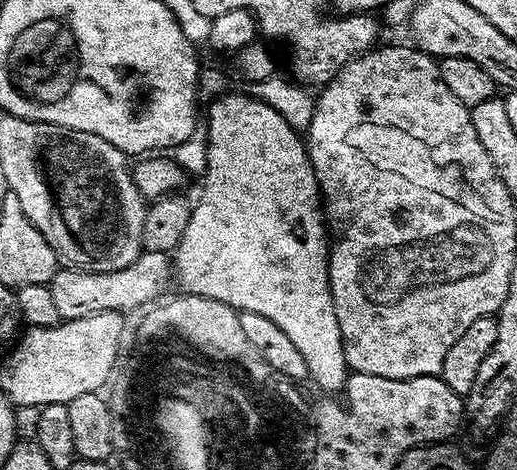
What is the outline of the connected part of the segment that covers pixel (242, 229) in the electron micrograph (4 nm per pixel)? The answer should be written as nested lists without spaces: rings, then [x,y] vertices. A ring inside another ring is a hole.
[[[225,92],[217,96],[217,100],[208,109],[208,171],[203,174],[204,190],[200,193],[200,202],[197,200],[192,206],[190,223],[186,223],[186,235],[178,243],[174,250],[174,277],[180,280],[181,290],[184,293],[202,295],[206,299],[218,299],[226,303],[240,313],[246,311],[258,311],[258,315],[266,315],[266,319],[276,324],[279,329],[293,341],[294,347],[298,347],[302,359],[306,359],[309,378],[320,389],[325,389],[325,394],[336,395],[344,388],[344,382],[348,380],[349,367],[346,363],[346,355],[342,347],[342,331],[338,327],[338,315],[334,315],[334,299],[330,291],[330,279],[328,278],[328,250],[330,237],[326,232],[326,218],[322,208],[320,185],[316,182],[316,176],[312,170],[312,164],[308,158],[308,150],[301,134],[274,111],[266,102],[255,95],[247,97],[244,93]]]

